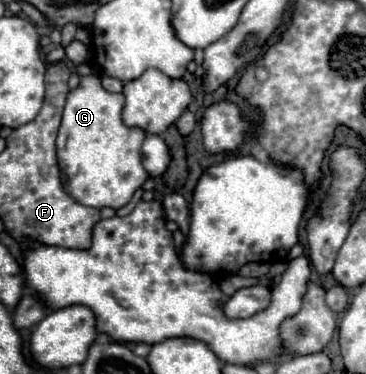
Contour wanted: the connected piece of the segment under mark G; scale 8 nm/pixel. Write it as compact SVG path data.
M81 77L77 89L67 93L63 119L57 135L57 163L63 173L65 191L81 205L119 209L129 203L133 193L149 177L141 165L141 143L145 131L125 127L121 111L125 107L123 93L109 93L101 85L101 77Z

